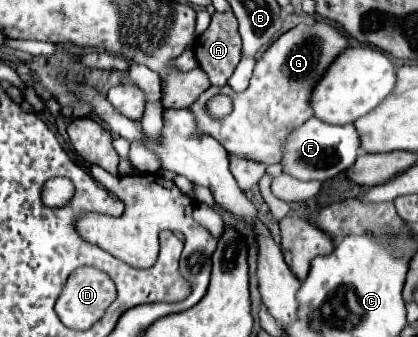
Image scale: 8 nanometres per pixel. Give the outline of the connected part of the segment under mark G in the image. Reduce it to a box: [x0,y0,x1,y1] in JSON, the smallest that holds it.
[191,19,349,165]

